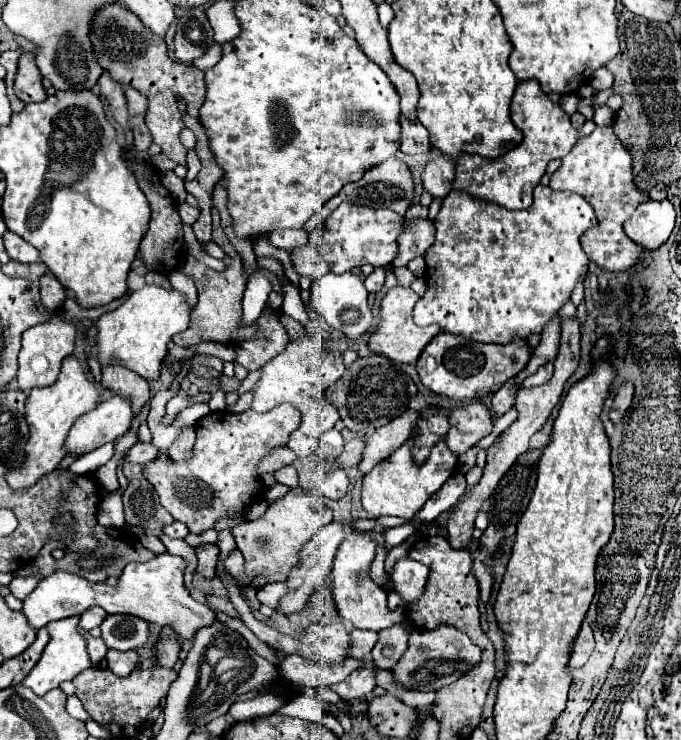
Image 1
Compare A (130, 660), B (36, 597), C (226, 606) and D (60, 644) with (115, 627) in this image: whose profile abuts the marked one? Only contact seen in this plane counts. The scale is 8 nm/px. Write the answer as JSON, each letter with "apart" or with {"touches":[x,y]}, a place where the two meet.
{"A":{"touches":[121,650]},"B":{"touches":[130,615]},"C":"apart","D":"apart"}

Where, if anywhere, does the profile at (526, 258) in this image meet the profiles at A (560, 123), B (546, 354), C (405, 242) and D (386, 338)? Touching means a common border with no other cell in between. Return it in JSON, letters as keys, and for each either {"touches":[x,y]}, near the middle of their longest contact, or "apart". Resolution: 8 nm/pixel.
{"A":{"touches":[496,203]},"B":{"touches":[548,324]},"C":{"touches":[434,238]},"D":{"touches":[420,325]}}

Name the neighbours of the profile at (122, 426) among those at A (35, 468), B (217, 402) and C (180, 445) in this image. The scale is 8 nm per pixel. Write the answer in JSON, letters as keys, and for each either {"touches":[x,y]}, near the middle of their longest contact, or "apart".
{"A":{"touches":[75,422]},"B":"apart","C":"apart"}

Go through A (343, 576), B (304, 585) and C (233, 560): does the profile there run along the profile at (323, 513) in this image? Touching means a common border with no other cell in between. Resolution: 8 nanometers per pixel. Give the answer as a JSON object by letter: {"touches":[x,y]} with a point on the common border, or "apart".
{"A":"apart","B":{"touches":[303,547]},"C":{"touches":[243,564]}}

